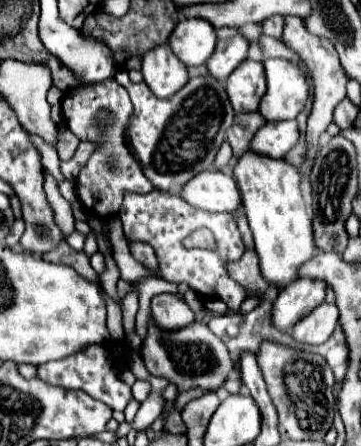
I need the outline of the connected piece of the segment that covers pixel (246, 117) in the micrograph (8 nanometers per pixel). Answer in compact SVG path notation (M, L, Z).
M237 113L231 129L227 131L227 141L233 147L235 155L243 155L249 147L251 137L255 131L265 125L265 119L259 113Z

